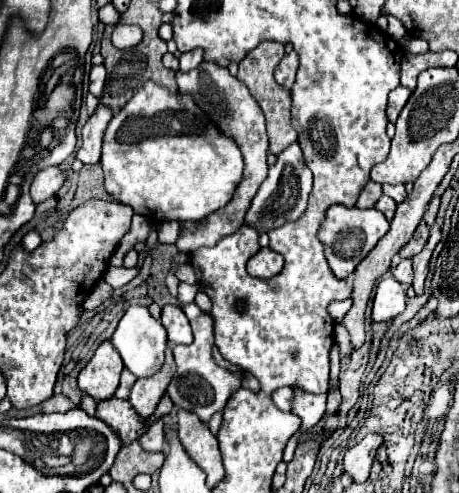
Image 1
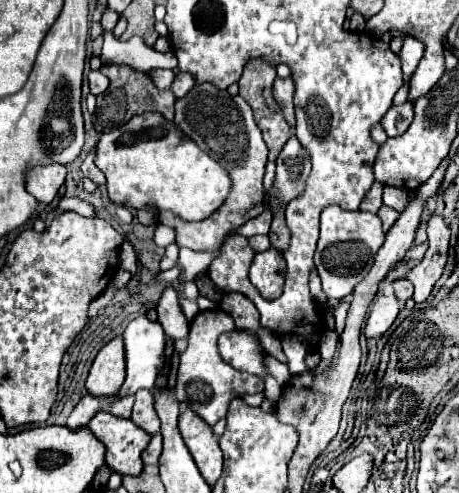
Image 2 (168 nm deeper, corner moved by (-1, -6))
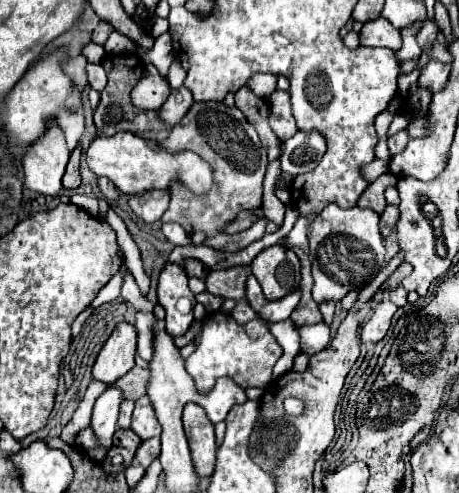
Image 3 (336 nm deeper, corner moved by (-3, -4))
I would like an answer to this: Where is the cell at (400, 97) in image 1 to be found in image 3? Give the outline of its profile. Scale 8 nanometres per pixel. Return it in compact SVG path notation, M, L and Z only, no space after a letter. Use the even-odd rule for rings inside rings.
M399 131L395 137L389 137L389 141L387 141L387 147L389 147L389 153L391 153L391 157L393 157L395 153L401 153L401 151L407 147L407 141L409 141L409 137L407 137L407 131Z

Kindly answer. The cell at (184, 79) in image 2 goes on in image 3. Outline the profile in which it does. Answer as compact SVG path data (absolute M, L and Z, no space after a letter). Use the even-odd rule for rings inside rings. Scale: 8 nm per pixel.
M181 87L177 91L171 91L169 99L159 109L159 119L167 121L167 125L173 127L183 119L183 113L187 113L187 109L191 109L191 105L193 105L193 97L191 97L189 89Z

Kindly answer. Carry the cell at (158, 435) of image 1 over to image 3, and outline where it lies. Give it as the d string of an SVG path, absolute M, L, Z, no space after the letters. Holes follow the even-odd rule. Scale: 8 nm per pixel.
M159 437L147 439L147 441L143 441L143 443L139 445L139 449L137 449L137 453L135 453L135 459L137 459L143 467L149 467L151 461L153 461L155 457L159 457L159 449L161 449Z

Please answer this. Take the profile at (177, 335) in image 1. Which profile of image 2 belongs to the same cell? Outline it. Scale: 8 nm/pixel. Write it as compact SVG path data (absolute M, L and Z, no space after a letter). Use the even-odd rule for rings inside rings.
M167 289L157 305L157 313L159 313L159 323L165 329L165 335L169 339L185 339L189 333L189 321L183 315L179 301L177 301L177 291L175 289Z

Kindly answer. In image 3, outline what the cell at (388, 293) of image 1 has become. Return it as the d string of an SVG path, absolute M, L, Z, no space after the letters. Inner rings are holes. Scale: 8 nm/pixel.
M383 299L375 307L371 319L363 325L361 341L363 343L377 343L377 341L381 341L387 335L387 329L391 325L391 317L395 315L395 311L397 311L397 305L391 303L389 299Z

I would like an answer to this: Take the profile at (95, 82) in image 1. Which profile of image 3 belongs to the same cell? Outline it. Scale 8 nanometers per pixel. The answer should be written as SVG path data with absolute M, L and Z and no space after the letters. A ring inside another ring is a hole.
M87 63L87 75L89 75L89 85L97 91L103 91L105 85L107 85L107 77L105 77L105 71L101 65L95 65L95 63Z

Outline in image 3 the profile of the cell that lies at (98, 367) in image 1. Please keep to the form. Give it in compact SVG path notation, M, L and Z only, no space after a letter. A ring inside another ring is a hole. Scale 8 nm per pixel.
M127 321L119 323L95 359L93 377L109 385L123 377L125 373L129 373L129 369L135 365L135 349L137 349L135 325Z

